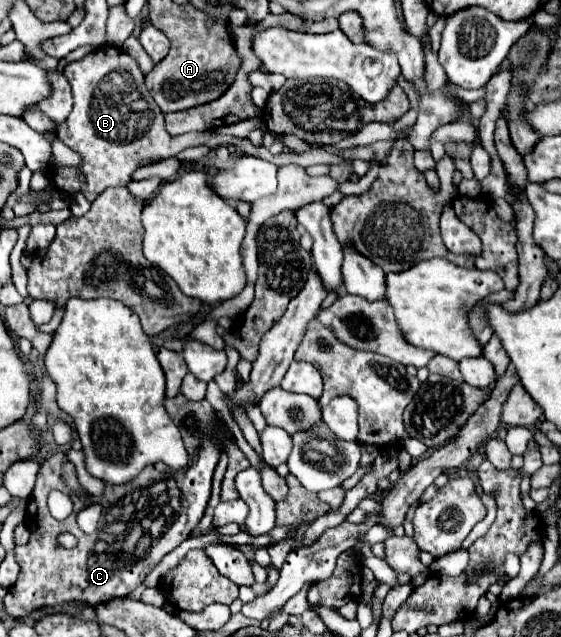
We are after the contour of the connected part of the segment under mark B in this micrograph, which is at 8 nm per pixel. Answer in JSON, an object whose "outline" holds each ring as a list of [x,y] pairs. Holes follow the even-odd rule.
{"outline":[[[115,46],[97,48],[89,52],[85,58],[65,64],[63,74],[71,82],[75,104],[69,118],[57,128],[57,138],[81,156],[81,164],[75,168],[57,168],[53,176],[61,172],[65,184],[71,186],[71,192],[81,192],[89,202],[93,202],[97,194],[109,186],[127,186],[131,182],[131,174],[137,168],[141,168],[143,162],[159,162],[163,158],[177,156],[185,148],[199,144],[207,144],[211,148],[238,145],[249,155],[266,159],[277,166],[297,164],[306,169],[317,164],[340,165],[344,162],[340,156],[329,154],[319,148],[311,148],[300,154],[281,152],[272,155],[268,149],[255,146],[248,138],[227,134],[211,136],[209,132],[189,132],[183,136],[171,136],[165,130],[163,112],[155,104],[155,100],[151,100],[151,94],[145,88],[143,72],[139,70],[137,62],[127,52],[121,52],[121,48]],[[111,80],[121,80],[121,86],[115,86]],[[79,176],[83,176],[85,182],[81,182]]]}

